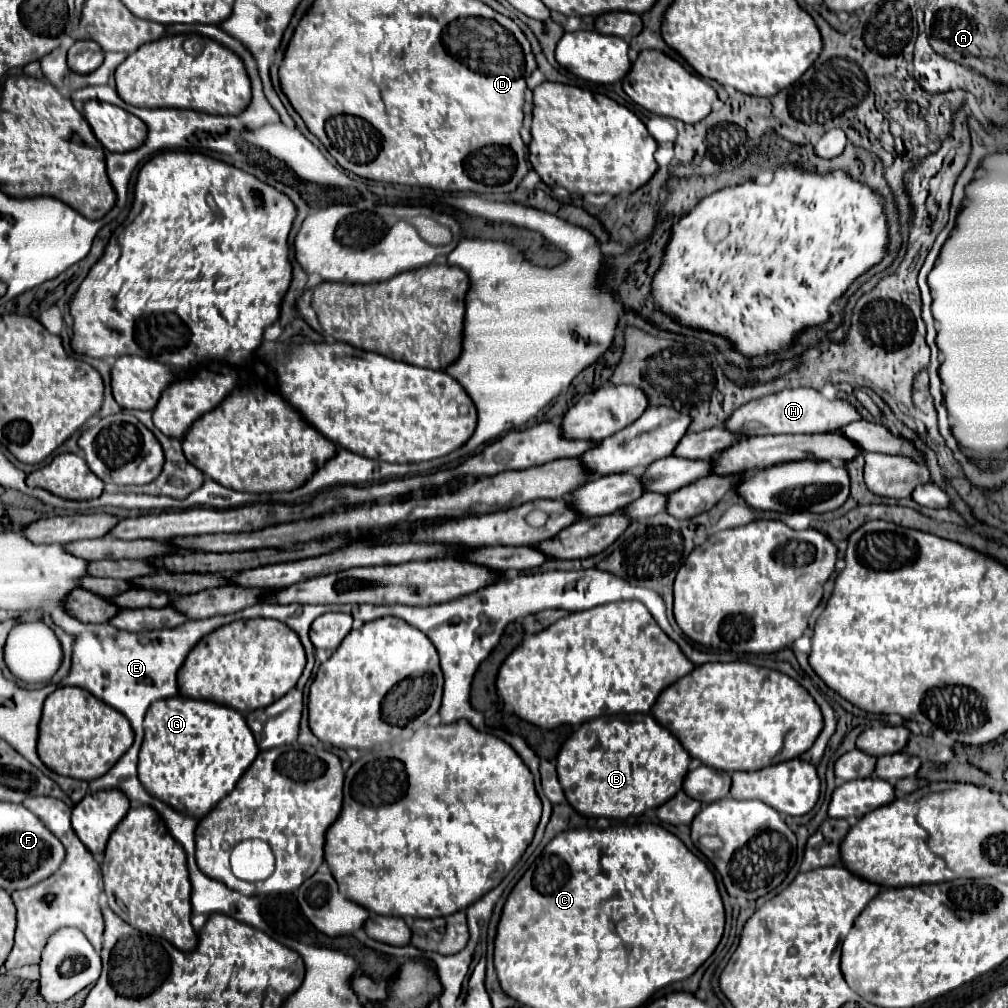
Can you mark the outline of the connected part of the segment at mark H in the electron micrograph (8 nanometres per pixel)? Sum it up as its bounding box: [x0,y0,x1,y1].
[725,389,861,437]

